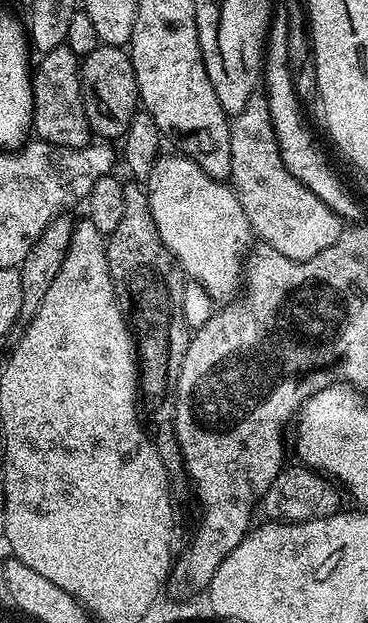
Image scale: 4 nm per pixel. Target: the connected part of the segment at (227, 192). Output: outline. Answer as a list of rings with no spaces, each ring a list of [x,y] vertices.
[[[160,154],[155,164],[152,165],[152,171],[145,178],[147,204],[151,210],[157,233],[164,245],[170,249],[171,256],[175,258],[188,280],[201,284],[211,294],[212,300],[234,300],[245,275],[245,256],[253,243],[251,223],[247,220],[247,214],[241,201],[235,195],[234,187],[228,185],[224,180],[209,177],[209,173],[201,169],[201,165],[197,165],[186,155],[174,154]]]

